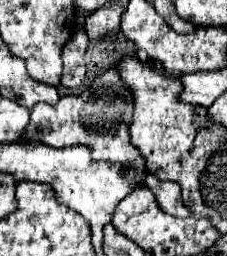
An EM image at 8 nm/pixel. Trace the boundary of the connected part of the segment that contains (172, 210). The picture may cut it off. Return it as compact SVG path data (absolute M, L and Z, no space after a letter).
M153 175L145 177L145 183L151 187L159 207L175 217L189 217L191 211L187 211L187 207L181 201L181 187L175 181L159 181Z

